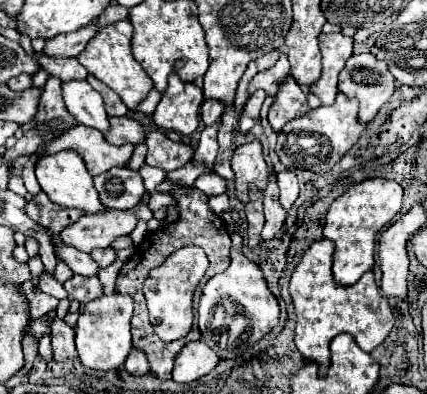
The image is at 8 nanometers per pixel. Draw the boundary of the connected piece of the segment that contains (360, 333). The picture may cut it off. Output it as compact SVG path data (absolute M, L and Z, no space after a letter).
M319 239L301 257L301 263L291 275L289 291L293 297L293 307L297 313L297 335L295 345L305 359L313 359L319 365L319 371L325 375L329 369L329 343L339 333L351 333L357 339L357 345L371 353L377 345L385 341L395 325L395 315L389 305L389 299L381 295L373 271L365 273L355 285L337 285L331 273L333 241Z

